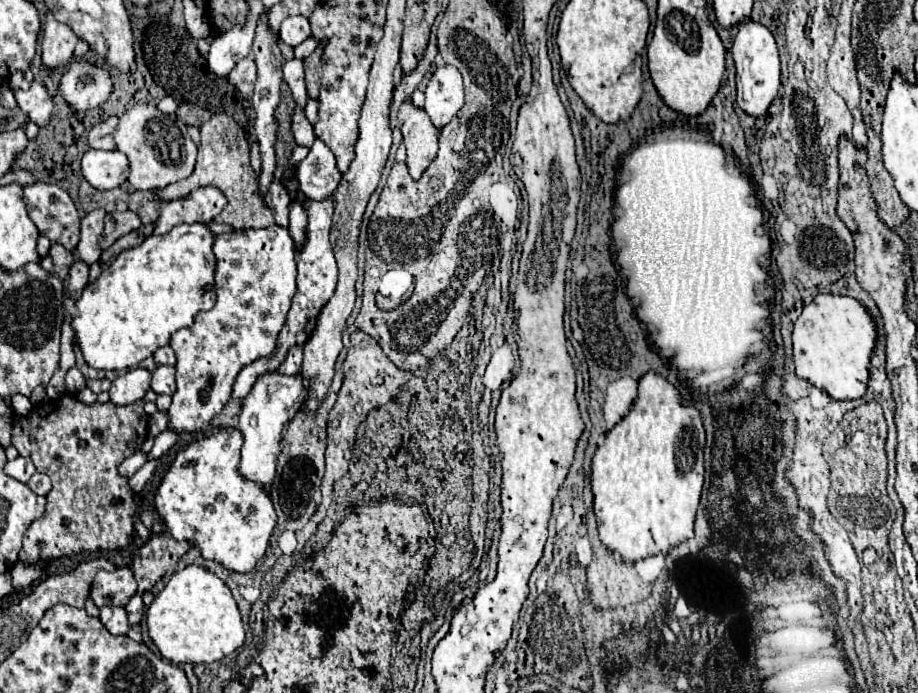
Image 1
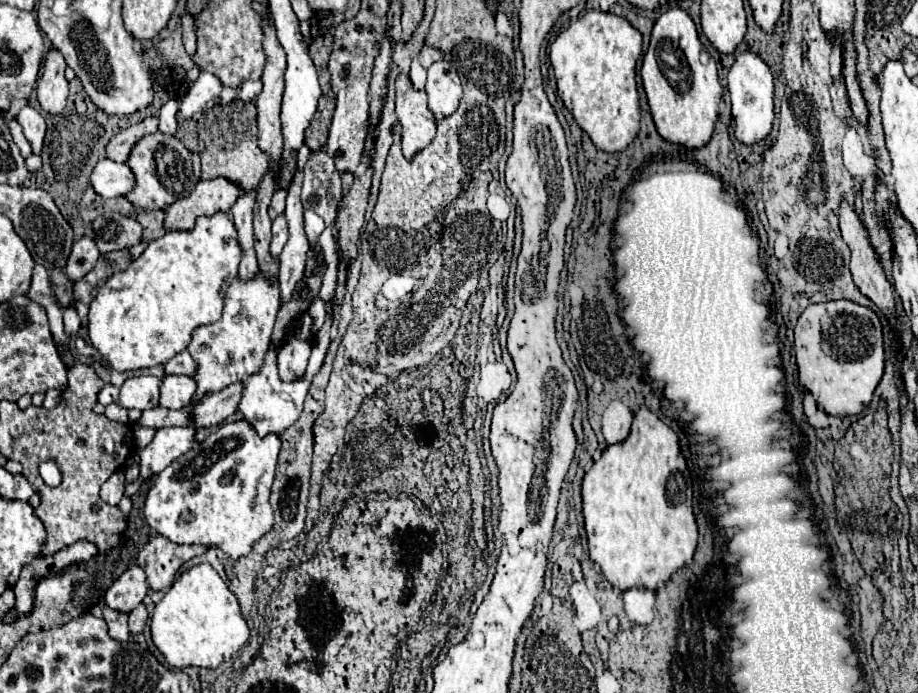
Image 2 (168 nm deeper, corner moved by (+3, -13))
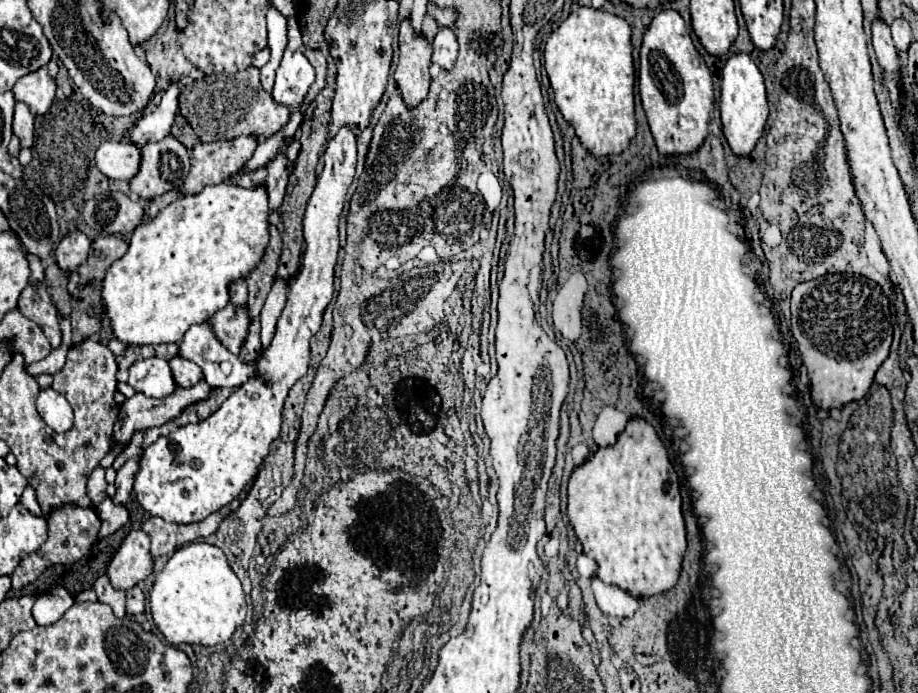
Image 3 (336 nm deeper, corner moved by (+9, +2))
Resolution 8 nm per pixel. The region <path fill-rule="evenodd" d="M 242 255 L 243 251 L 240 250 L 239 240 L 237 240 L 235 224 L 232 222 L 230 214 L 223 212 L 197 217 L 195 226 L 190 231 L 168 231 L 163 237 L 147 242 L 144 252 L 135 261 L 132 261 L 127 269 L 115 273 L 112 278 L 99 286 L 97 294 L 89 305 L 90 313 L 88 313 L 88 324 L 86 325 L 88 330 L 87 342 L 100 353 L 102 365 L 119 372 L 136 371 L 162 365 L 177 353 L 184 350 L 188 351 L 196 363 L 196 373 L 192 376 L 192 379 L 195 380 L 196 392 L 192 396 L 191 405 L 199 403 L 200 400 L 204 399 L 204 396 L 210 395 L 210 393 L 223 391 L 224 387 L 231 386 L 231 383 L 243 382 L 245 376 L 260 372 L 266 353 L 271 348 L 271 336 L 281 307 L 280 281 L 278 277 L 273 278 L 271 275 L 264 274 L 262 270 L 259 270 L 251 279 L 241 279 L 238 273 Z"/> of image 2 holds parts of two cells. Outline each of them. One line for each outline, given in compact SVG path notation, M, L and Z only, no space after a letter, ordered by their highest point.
M230 214L197 217L190 231L168 231L163 237L147 242L146 249L128 265L100 285L89 305L87 342L100 353L101 363L114 371L136 371L167 363L186 349L196 327L220 319L224 294L239 273L243 251L240 250L235 224Z
M259 270L251 279L232 279L224 294L220 319L215 323L196 327L185 351L196 363L196 392L191 405L195 405L210 393L223 391L231 383L243 382L245 376L255 375L271 348L271 336L281 307L279 278Z

